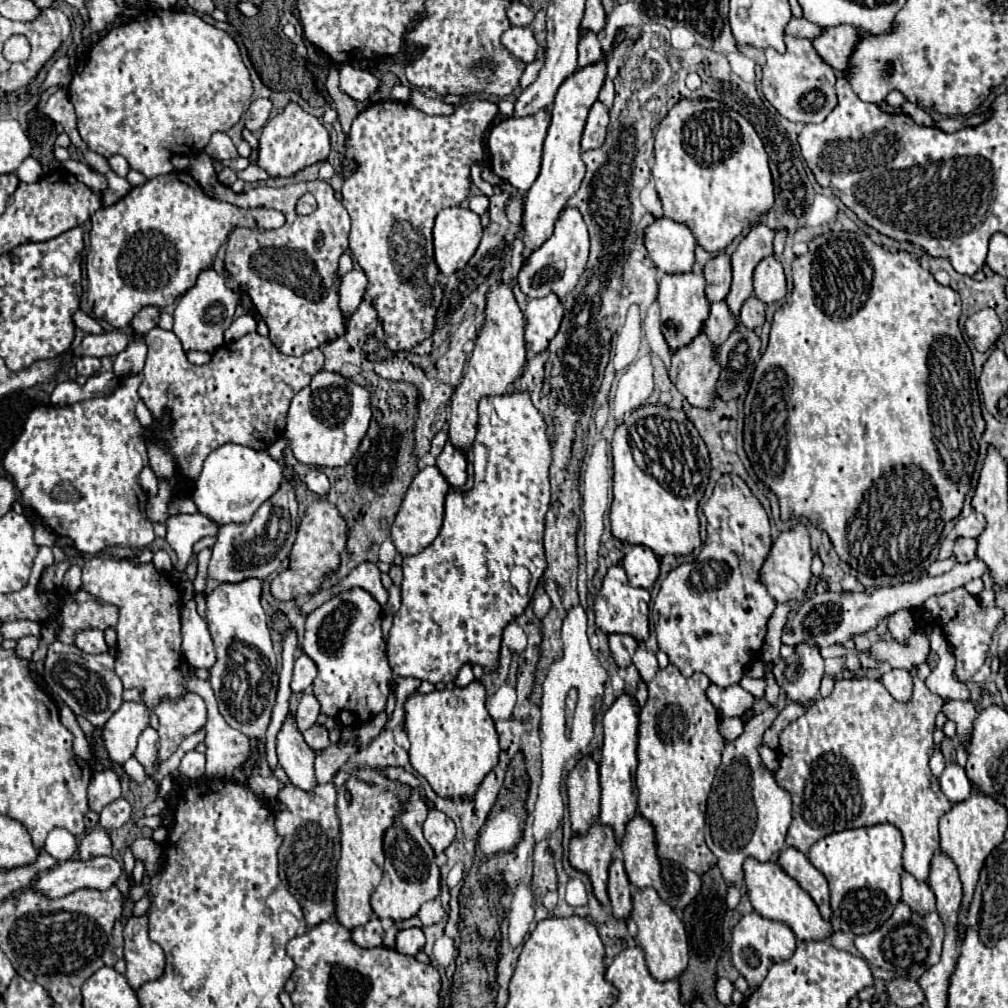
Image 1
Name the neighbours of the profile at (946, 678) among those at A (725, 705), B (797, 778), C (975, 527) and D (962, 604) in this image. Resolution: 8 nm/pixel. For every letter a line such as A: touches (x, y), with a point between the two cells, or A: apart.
A: apart
B: touches (932, 692)
C: apart
D: touches (952, 654)

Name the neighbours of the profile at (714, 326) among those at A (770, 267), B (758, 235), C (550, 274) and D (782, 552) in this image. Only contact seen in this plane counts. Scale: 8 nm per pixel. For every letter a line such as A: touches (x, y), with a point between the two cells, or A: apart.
A: apart
B: touches (730, 309)
C: apart
D: apart

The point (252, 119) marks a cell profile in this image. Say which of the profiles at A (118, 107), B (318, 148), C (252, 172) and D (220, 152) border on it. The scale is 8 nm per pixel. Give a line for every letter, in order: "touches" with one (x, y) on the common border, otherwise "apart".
A: touches (244, 112)
B: touches (264, 125)
C: apart
D: apart

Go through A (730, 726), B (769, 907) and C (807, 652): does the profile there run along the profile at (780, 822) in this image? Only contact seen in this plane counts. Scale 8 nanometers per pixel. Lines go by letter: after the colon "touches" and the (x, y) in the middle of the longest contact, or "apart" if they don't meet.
A: touches (740, 735)
B: touches (754, 858)
C: touches (786, 694)

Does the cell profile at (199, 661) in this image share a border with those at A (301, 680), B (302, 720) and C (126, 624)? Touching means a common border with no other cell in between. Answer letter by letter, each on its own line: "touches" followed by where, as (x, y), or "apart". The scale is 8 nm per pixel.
A: apart
B: apart
C: touches (181, 635)

